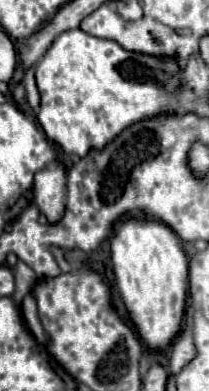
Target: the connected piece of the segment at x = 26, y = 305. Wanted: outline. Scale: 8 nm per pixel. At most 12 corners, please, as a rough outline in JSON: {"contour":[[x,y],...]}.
{"contour":[[25,295],[21,309],[29,331],[45,345],[47,335],[39,327],[33,295]]}

